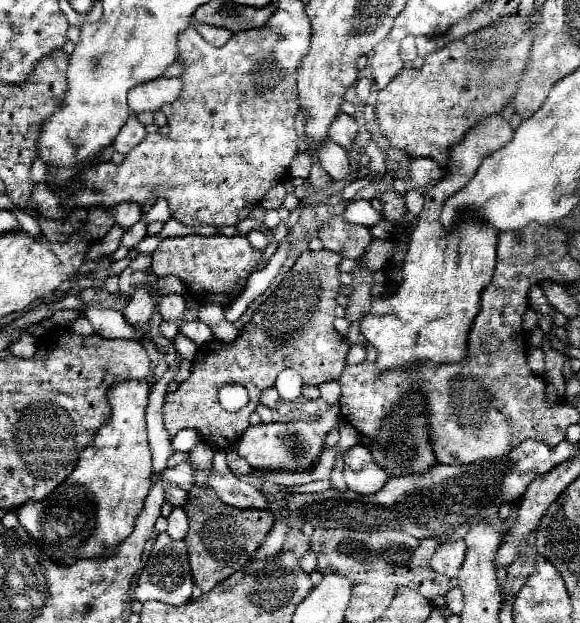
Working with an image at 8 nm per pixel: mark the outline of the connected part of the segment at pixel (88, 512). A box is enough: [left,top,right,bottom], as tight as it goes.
[18,380,152,566]

